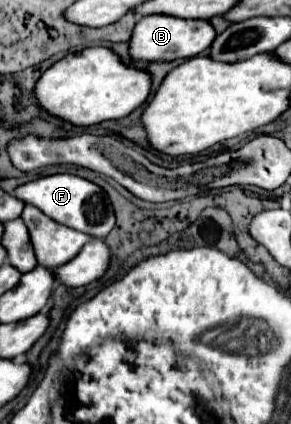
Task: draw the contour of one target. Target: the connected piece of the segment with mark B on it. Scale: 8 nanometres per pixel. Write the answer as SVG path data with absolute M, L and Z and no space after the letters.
M144 16L144 18L138 18L138 24L134 26L128 46L130 46L132 62L174 62L174 60L186 60L202 54L212 44L214 38L216 38L216 32L208 20Z

